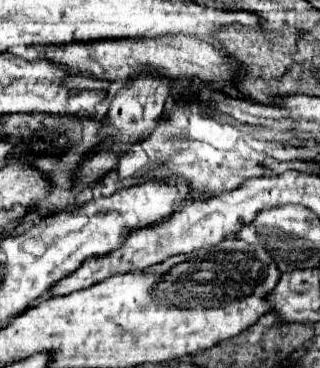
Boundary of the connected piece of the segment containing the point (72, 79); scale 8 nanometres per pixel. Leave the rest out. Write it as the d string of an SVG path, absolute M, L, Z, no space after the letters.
M72 74L68 78L64 78L64 84L66 86L72 86L72 88L92 88L92 86L102 86L102 90L108 90L110 82L106 80L98 80L98 78L92 78L92 76L82 76L82 74Z

